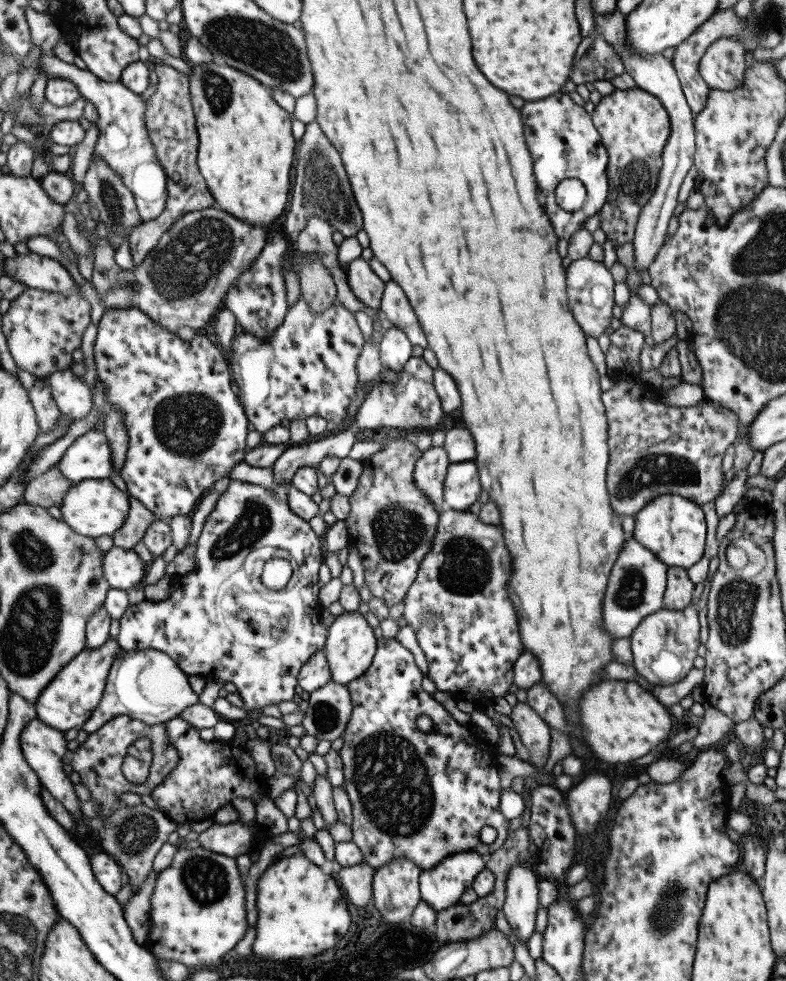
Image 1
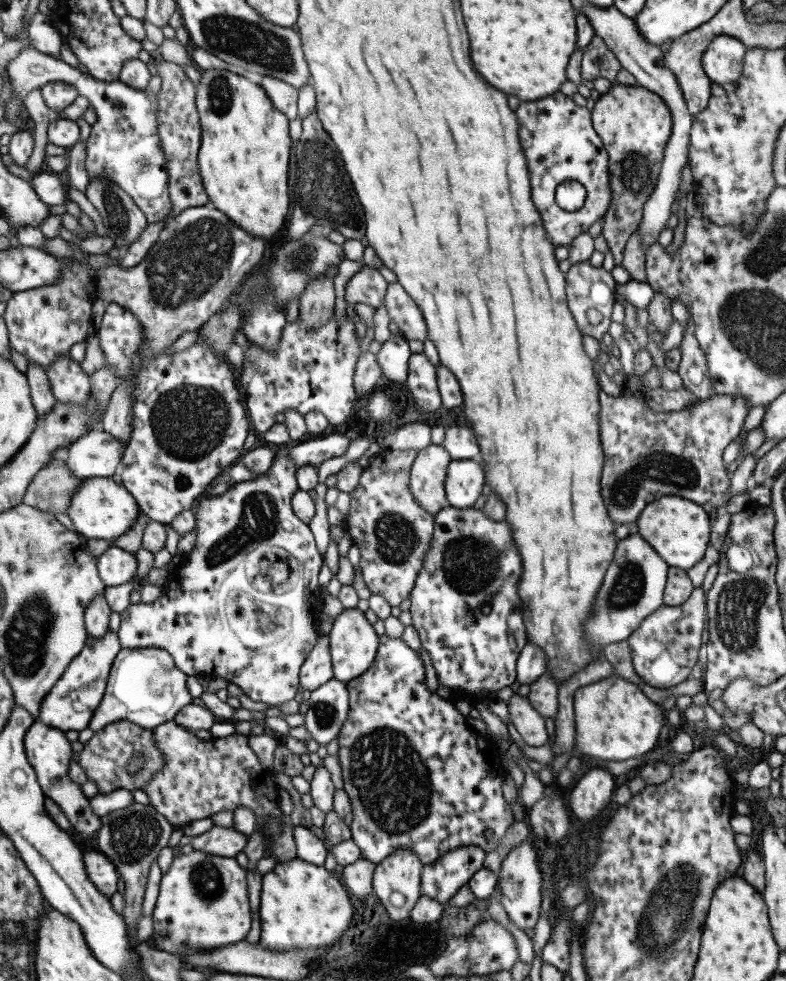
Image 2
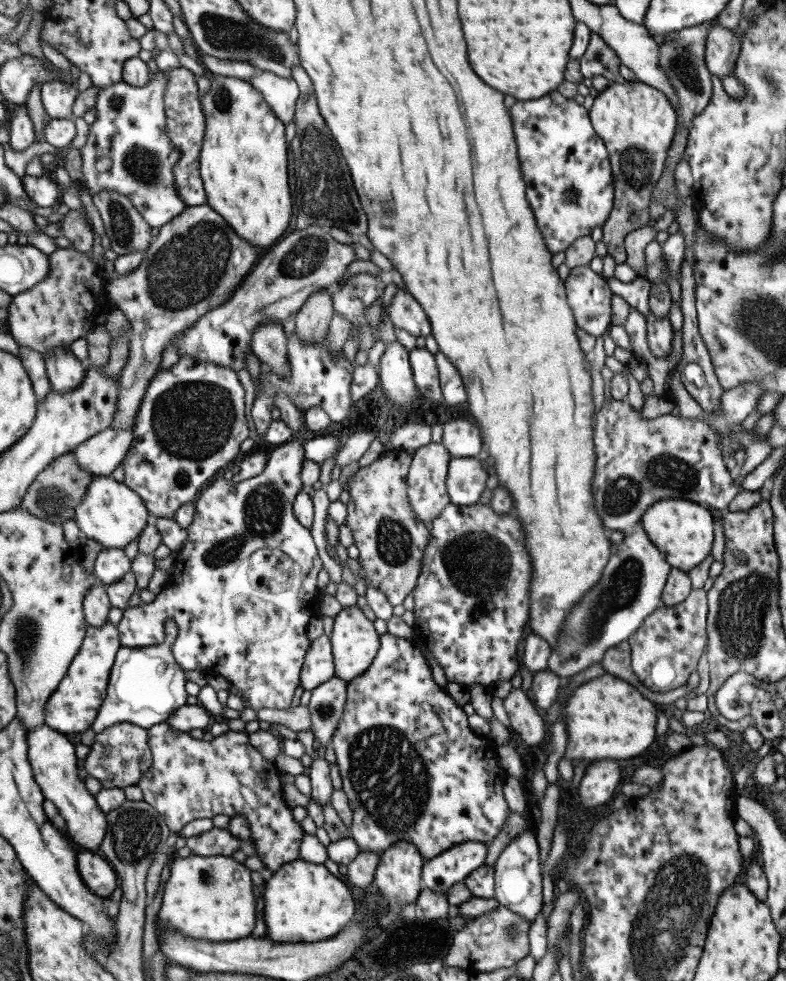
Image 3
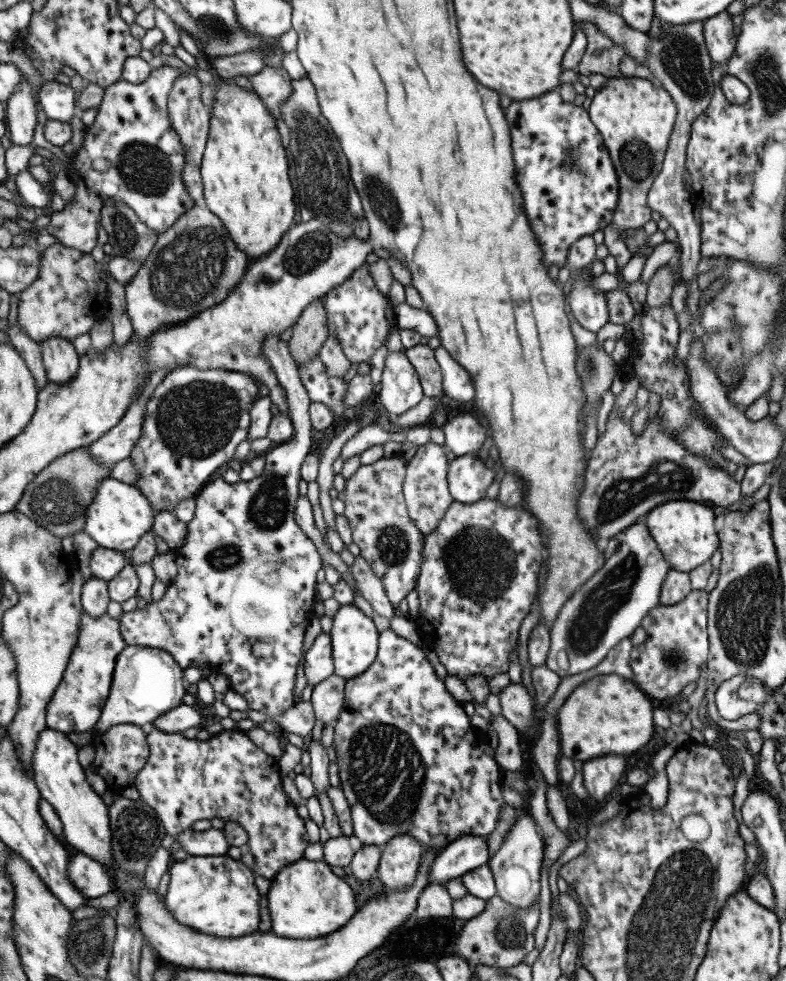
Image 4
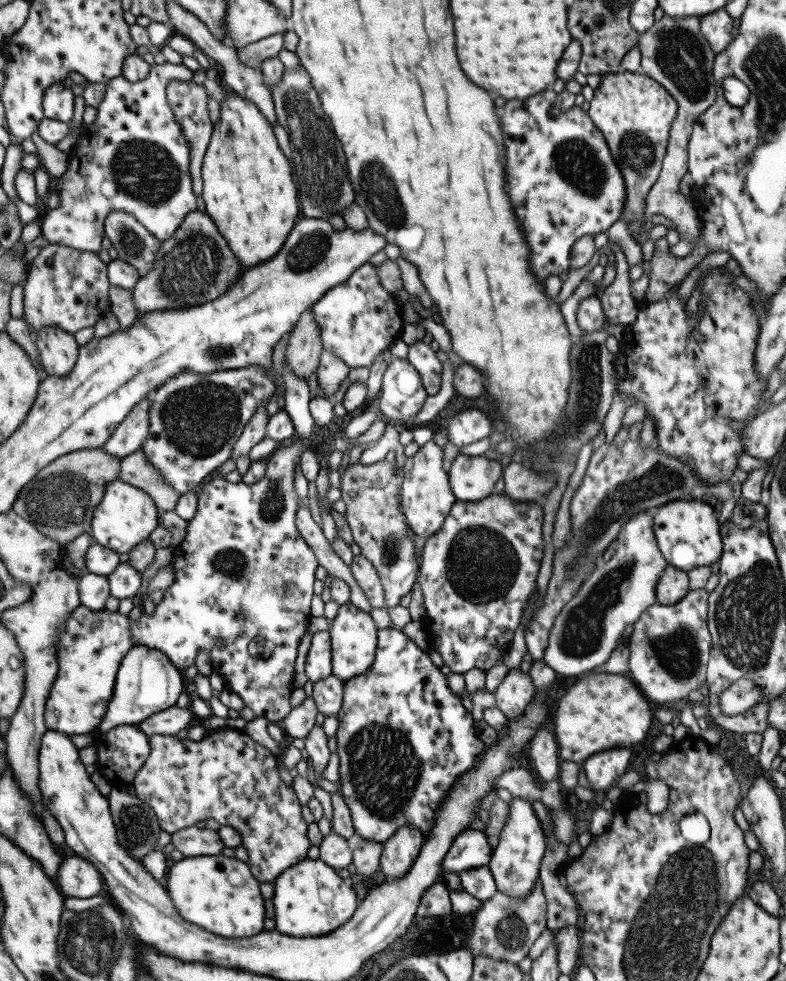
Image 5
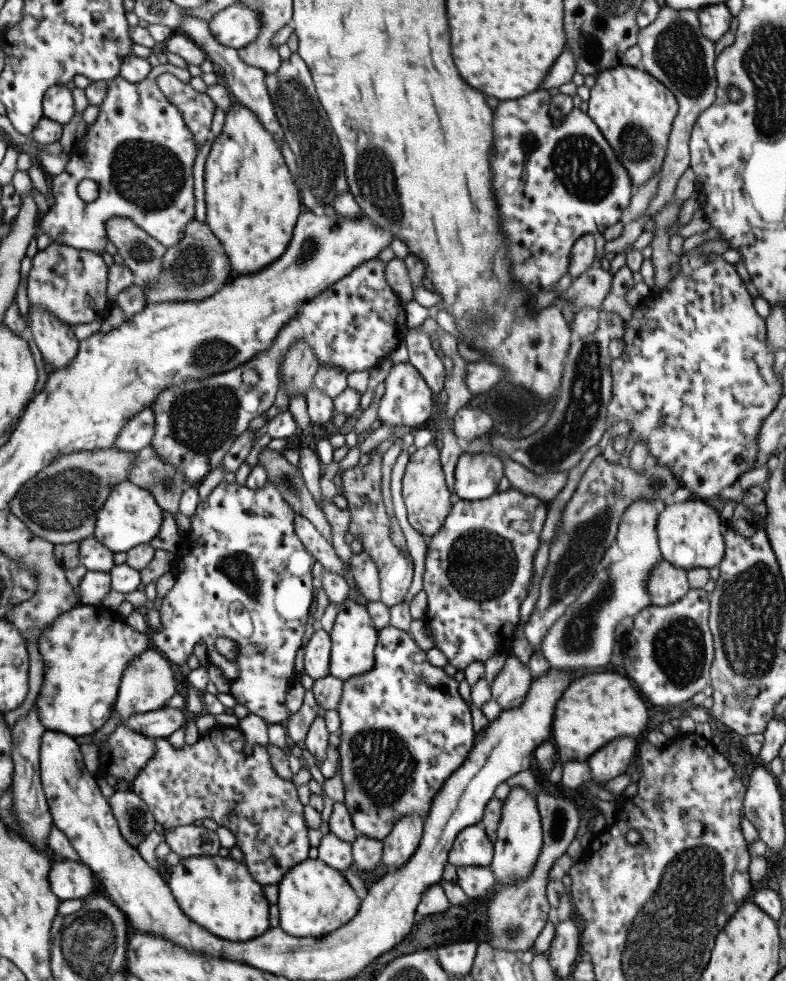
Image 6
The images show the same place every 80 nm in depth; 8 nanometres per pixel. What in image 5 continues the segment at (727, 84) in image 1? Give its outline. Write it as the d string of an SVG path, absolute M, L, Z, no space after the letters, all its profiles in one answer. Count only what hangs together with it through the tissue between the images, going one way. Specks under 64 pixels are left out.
M717 9L709 14L700 16L700 31L703 38L708 42L714 54L720 53L727 48L731 37L729 31L733 26L732 18L727 15L725 9Z

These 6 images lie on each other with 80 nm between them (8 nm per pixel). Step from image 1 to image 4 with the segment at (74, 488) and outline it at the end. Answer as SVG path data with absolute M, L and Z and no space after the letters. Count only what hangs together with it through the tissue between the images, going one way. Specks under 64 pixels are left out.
M111 477L105 478L98 484L91 504L85 508L83 532L100 548L130 552L141 536L151 529L155 513L138 488Z

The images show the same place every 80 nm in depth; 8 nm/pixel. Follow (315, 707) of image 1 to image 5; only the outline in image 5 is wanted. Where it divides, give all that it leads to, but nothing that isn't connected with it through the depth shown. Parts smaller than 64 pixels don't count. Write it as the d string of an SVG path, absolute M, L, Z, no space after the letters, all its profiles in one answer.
M327 676L323 680L312 682L310 697L314 700L318 712L326 716L336 715L342 703L344 681L336 676Z

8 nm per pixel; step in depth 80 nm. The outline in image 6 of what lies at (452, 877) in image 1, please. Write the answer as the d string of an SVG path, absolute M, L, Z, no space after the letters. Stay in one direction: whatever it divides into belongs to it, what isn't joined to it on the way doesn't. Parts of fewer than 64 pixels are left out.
M480 824L472 825L457 833L447 863L454 867L488 867L492 861L492 842L487 838Z

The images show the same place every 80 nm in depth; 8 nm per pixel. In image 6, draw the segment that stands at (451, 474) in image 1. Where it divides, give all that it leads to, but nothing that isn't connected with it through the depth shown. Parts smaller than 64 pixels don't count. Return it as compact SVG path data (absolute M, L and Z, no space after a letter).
M462 452L454 466L454 492L461 500L483 500L496 492L502 476L500 456Z

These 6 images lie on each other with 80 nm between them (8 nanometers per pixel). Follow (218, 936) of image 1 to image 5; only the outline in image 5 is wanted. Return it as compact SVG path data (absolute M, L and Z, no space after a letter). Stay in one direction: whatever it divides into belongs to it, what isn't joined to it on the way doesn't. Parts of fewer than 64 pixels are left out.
M221 853L213 856L183 857L169 867L167 872L167 886L165 886L169 900L177 909L179 916L187 922L205 928L217 936L225 938L247 938L263 930L263 898L259 894L259 883L253 878L248 866L243 861L233 857L223 856Z

